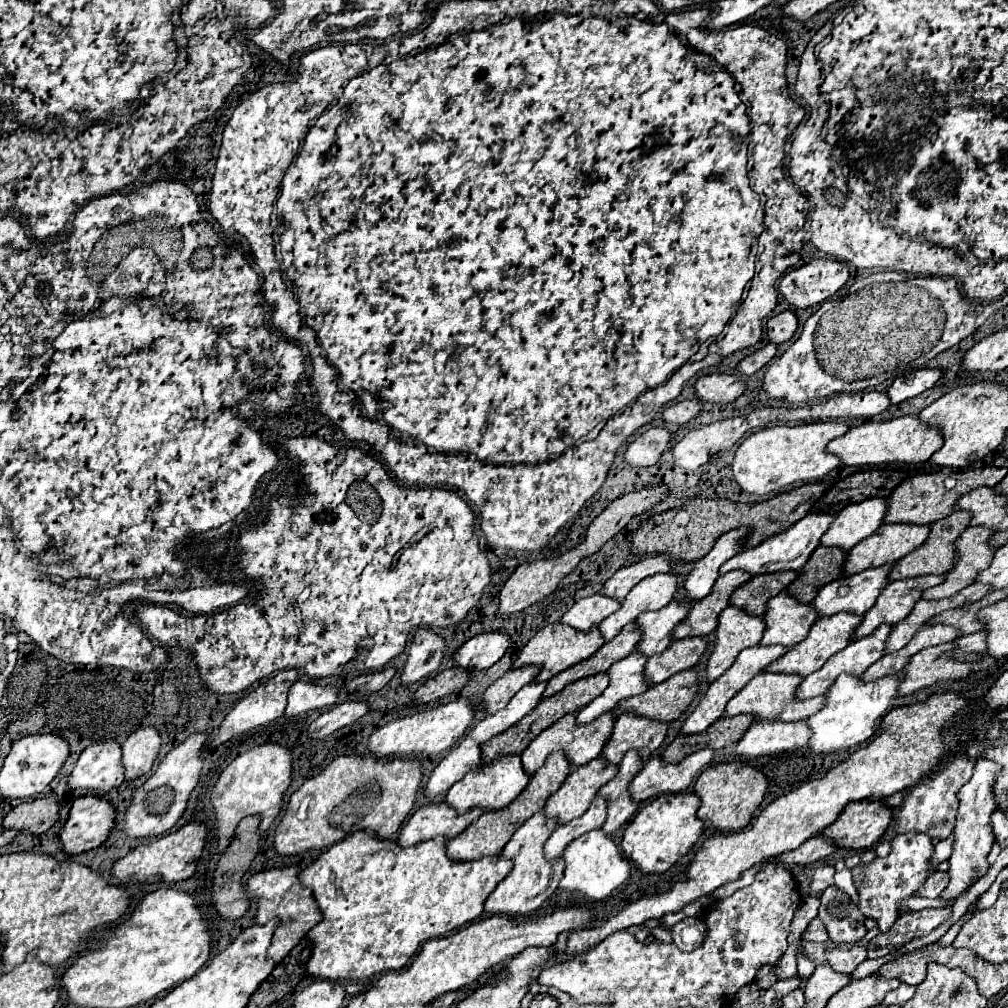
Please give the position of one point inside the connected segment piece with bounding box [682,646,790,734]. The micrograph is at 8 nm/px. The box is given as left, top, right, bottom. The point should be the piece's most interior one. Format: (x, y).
(752, 661)

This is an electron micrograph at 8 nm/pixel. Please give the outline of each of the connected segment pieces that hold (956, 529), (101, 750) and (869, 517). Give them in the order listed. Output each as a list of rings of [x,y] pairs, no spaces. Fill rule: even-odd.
[[[956,510],[950,518],[934,522],[930,538],[922,544],[922,548],[910,552],[906,558],[894,564],[894,574],[890,574],[890,580],[924,574],[946,574],[956,564],[954,542],[970,526],[970,518],[970,512]]]
[[[104,740],[88,746],[68,780],[68,786],[74,788],[92,788],[96,792],[108,792],[124,782],[122,750],[114,740]]]
[[[870,498],[858,504],[846,506],[846,510],[838,512],[834,526],[824,534],[822,546],[838,546],[844,550],[854,548],[858,542],[872,536],[888,514],[886,498]]]

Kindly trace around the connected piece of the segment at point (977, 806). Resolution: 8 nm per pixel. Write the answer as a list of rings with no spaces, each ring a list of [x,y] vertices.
[[[980,758],[976,762],[976,768],[974,768],[974,774],[972,774],[970,782],[964,784],[958,792],[960,808],[958,808],[958,822],[956,822],[956,828],[954,828],[954,852],[952,852],[952,858],[948,860],[948,864],[950,864],[950,868],[948,868],[950,884],[940,894],[940,898],[944,902],[954,902],[978,878],[982,878],[990,868],[988,854],[990,854],[992,844],[994,844],[994,838],[990,838],[990,814],[996,810],[992,784],[994,784],[994,778],[998,776],[998,770],[1000,770],[1000,766],[996,762]]]

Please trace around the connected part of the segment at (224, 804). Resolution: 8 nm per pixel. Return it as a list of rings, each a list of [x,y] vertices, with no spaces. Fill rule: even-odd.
[[[266,742],[262,746],[254,746],[252,750],[238,756],[218,778],[212,790],[212,804],[218,816],[218,834],[220,834],[220,850],[226,850],[230,838],[244,816],[260,814],[260,834],[264,834],[274,820],[282,812],[282,798],[292,782],[292,752],[274,742]]]

